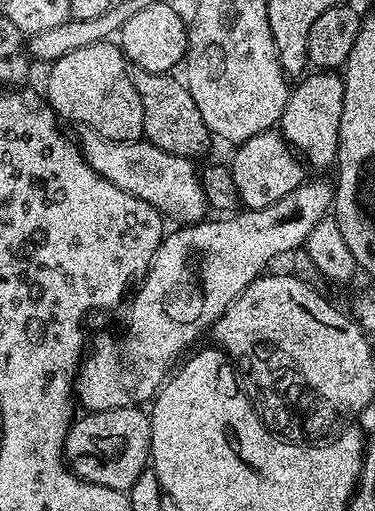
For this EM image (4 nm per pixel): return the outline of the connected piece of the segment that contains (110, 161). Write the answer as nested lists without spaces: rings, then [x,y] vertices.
[[[80,127],[78,131],[77,143],[85,162],[89,162],[89,166],[97,170],[101,178],[109,178],[113,186],[121,186],[121,190],[149,202],[168,221],[176,220],[174,223],[179,226],[198,224],[208,215],[203,177],[200,169],[195,169],[194,159],[169,154],[150,144],[146,138],[110,140],[92,128]]]

